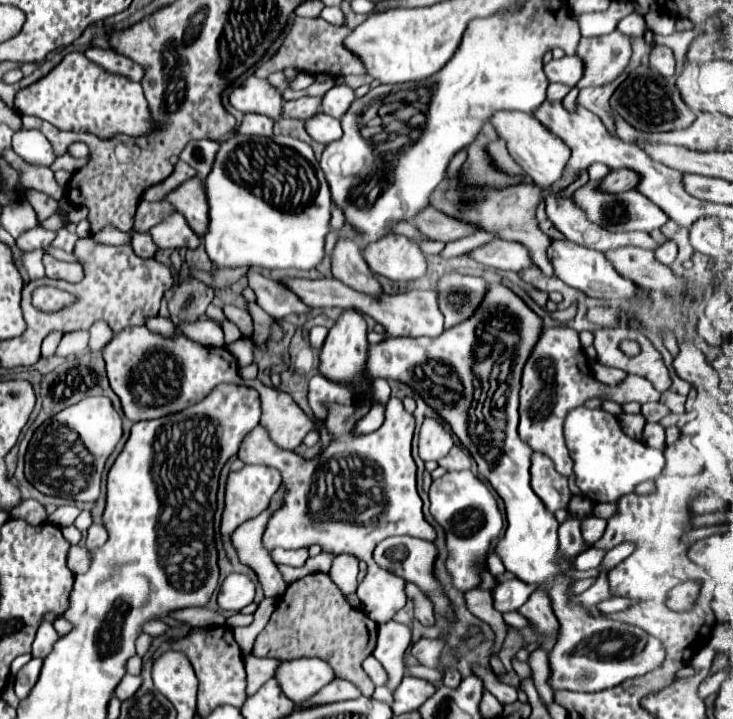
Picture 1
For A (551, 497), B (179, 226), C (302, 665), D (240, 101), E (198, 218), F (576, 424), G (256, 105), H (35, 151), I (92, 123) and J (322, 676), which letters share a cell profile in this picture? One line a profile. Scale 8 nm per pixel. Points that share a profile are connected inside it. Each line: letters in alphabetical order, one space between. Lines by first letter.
A
B
C J
D G
E
F
H
I

